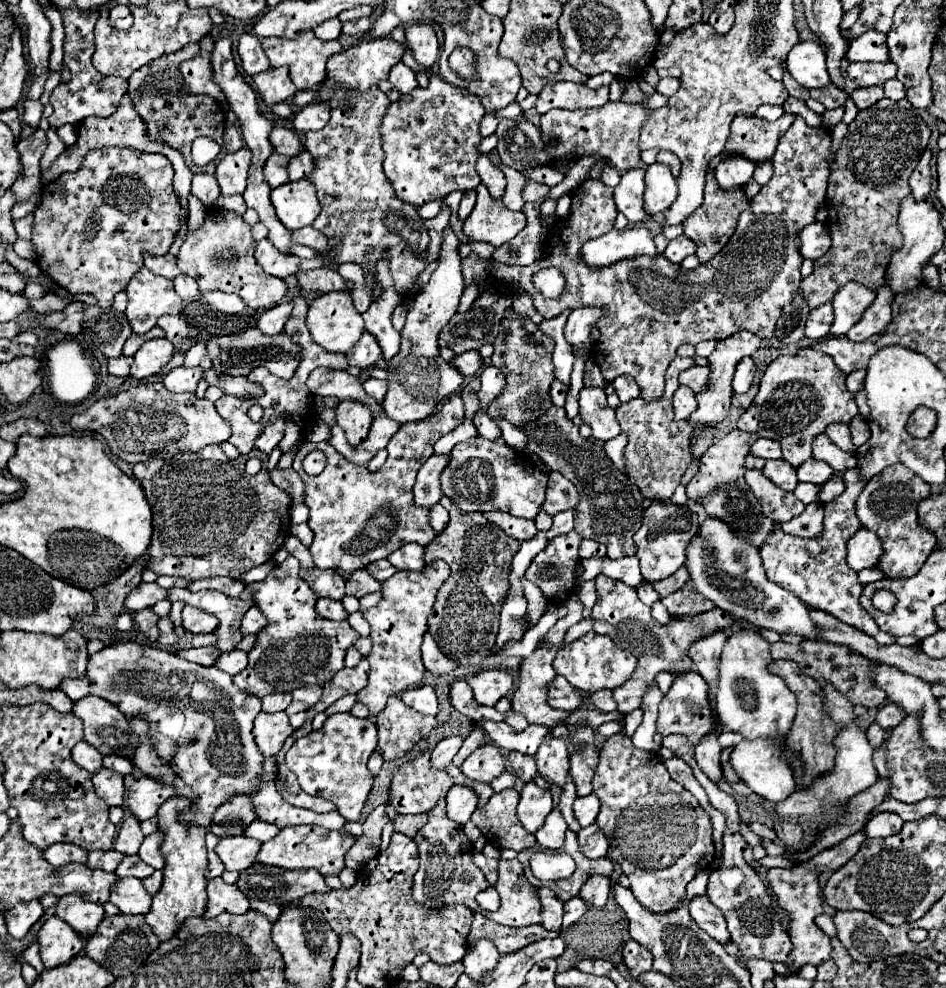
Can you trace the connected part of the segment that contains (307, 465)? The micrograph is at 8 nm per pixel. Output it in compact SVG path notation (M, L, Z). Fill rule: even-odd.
M313 451L303 460L302 467L309 475L319 475L325 469L325 453L323 451Z

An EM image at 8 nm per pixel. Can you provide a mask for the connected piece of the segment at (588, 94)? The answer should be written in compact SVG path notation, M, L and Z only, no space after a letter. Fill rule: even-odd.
M549 83L541 89L535 109L539 113L547 113L551 109L589 109L589 107L601 107L607 103L609 89L599 87L599 89L589 89L587 85L581 83Z

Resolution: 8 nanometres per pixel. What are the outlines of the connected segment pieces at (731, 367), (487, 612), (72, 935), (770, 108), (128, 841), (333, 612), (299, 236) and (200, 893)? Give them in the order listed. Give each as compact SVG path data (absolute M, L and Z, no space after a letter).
M739 331L723 341L717 343L715 351L707 357L707 367L711 369L709 373L709 385L697 393L697 411L689 417L691 423L695 423L697 427L717 427L721 425L721 421L727 417L729 409L731 409L731 397L733 397L733 387L731 387L731 381L733 381L733 373L735 373L735 367L737 363L743 359L743 357L751 357L761 345L761 337L751 333L751 331Z
M445 495L439 503L449 511L449 523L427 547L431 547L431 555L449 563L451 577L437 595L429 619L429 633L445 655L459 659L461 665L477 665L491 655L491 647L495 645L499 611L509 593L511 559L519 551L519 541L489 523L483 513L465 513Z
M49 917L43 923L39 931L39 943L41 943L41 961L47 969L69 963L83 949L79 933L57 917Z
M763 105L755 113L761 115L763 119L767 119L767 121L777 121L783 115L783 107L779 107L779 105Z
M127 817L119 829L117 841L115 841L115 851L123 853L123 855L135 855L139 851L139 845L143 843L145 835L141 833L139 827L139 819L137 817Z
M319 599L317 605L315 605L317 613L325 619L333 619L333 621L343 621L347 619L347 611L343 609L343 603L341 601L331 601L331 599Z
M311 225L299 231L291 231L291 241L293 243L301 243L307 247L315 247L315 249L327 249L327 239L323 239Z
M175 797L169 799L161 809L159 809L159 829L165 831L163 839L163 857L165 857L165 869L163 869L163 887L161 891L153 897L153 907L147 913L147 923L155 931L159 943L169 941L179 927L183 925L185 919L189 917L201 917L205 915L203 911L207 909L207 881L205 881L205 867L207 867L207 849L205 849L205 833L207 829L203 827L183 827L177 823L177 815L183 811L189 811L191 801L185 797Z

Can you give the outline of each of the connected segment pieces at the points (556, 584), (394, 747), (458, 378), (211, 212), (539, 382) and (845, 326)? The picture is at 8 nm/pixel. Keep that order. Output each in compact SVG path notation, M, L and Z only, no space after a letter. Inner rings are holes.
M577 531L555 537L531 561L525 577L529 581L535 581L547 597L553 597L555 601L565 601L575 585L579 543L581 535Z
M393 695L387 701L387 707L377 715L377 729L377 751L383 753L385 761L393 761L411 751L419 739L427 737L429 731L435 729L435 717L415 713L399 695Z
M449 225L443 233L437 269L433 271L429 283L423 285L421 293L415 295L413 305L407 313L407 323L401 329L401 351L389 361L389 369L387 369L389 391L383 401L383 409L391 419L399 423L423 421L431 417L437 411L439 403L455 395L465 383L465 377L455 367L451 367L447 361L441 359L439 345L437 345L437 335L447 325L447 321L457 313L459 299L465 289L459 245L461 241Z
M207 207L203 225L195 233L187 235L185 243L181 245L177 265L185 275L197 281L201 293L237 293L251 309L271 309L285 299L289 287L283 279L267 275L263 267L257 265L253 257L255 245L257 243L251 237L251 227L243 221L241 215L217 207Z
M505 317L501 323L501 331L495 339L495 353L491 357L491 363L499 367L507 375L507 387L487 407L487 415L491 419L507 419L513 427L523 429L531 419L539 419L543 413L553 407L549 387L555 379L553 375L553 347L555 341L547 335L541 335L539 327L529 317Z
M847 283L839 289L833 299L835 321L831 325L831 335L845 335L865 313L865 309L875 301L875 291L863 287L861 283Z

